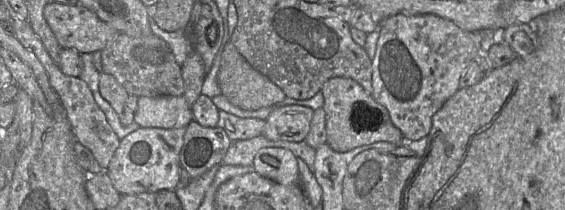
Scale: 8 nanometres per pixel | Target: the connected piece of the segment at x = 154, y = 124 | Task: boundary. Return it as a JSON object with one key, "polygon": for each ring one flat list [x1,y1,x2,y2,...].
{"polygon":[[183,96,138,97,134,122,141,128,186,128,192,120,192,108]]}

